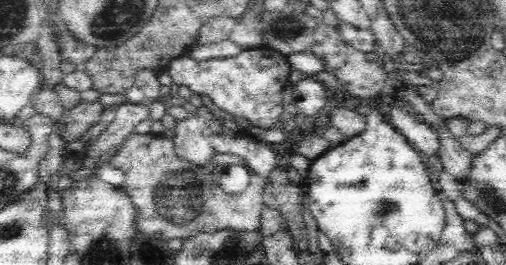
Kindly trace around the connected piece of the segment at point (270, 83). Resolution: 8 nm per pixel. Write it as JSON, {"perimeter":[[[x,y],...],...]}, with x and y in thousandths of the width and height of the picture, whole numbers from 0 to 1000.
{"perimeter":[[[530,174],[472,196],[458,215],[383,226],[372,204],[336,238],[334,272],[344,317],[368,325],[379,355],[415,370],[427,408],[455,430],[474,487],[490,475],[542,487],[559,438],[555,362],[571,325],[569,279],[577,272],[573,215]]]}

